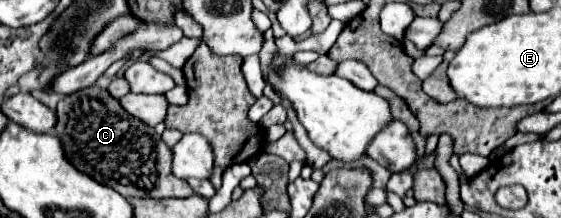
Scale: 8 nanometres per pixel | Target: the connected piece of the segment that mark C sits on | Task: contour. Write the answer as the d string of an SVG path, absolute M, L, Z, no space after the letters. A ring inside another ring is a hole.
M89 86L63 96L55 108L57 126L55 136L61 140L65 158L83 174L91 176L99 184L107 184L121 196L135 198L187 198L193 188L173 176L171 172L171 148L161 140L161 136L127 114L105 88Z

